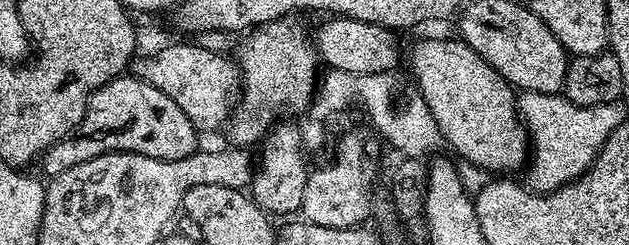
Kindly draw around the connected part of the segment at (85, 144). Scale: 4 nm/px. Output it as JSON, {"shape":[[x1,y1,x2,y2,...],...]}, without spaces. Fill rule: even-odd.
{"shape":[[123,73,92,93,78,130,42,155,41,174,53,177,72,169,72,165,109,155,111,151,131,151,133,155,156,157,160,161,180,161,199,150,198,138,198,128,192,125,184,109,180,109,168,93,156,89,145,79]]}

